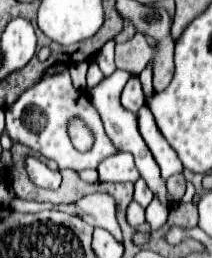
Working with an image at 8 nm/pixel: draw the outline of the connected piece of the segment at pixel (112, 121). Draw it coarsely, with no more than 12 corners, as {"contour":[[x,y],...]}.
{"contour":[[116,69],[86,89],[104,131],[118,151],[134,155],[136,169],[160,203],[172,197],[136,115],[120,105],[130,77]]}

